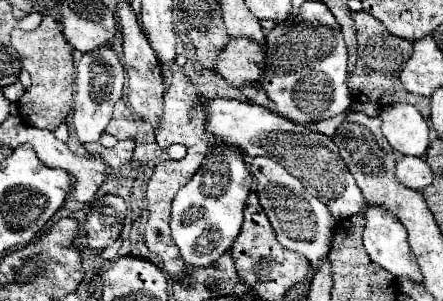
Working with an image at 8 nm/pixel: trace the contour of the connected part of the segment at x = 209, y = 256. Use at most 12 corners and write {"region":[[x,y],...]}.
{"region":[[212,146],[172,202],[186,264],[210,266],[242,228],[250,172]]}

